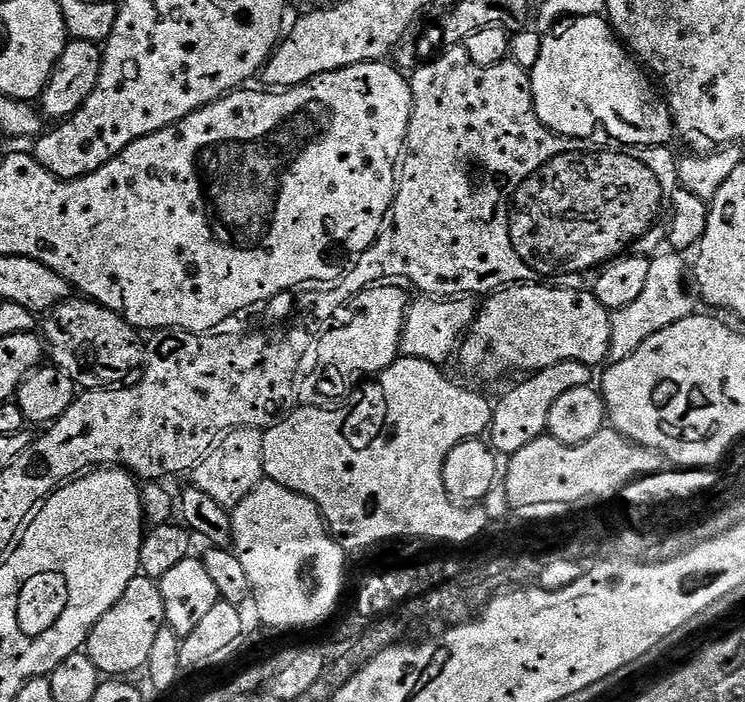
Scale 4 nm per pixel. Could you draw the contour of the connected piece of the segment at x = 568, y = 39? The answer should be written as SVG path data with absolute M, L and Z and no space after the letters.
M604 16L569 18L545 36L548 37L541 42L536 61L530 64L530 75L534 110L551 132L558 136L573 136L575 140L587 140L595 137L601 128L613 136L611 139L615 143L633 144L639 148L662 148L677 139L676 124L672 121L667 99L654 87L649 73L638 66L636 57L612 31L612 25Z

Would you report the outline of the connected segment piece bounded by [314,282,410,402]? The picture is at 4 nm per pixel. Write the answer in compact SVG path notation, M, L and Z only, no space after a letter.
M384 282L379 286L365 288L359 296L355 297L357 316L353 320L345 322L341 328L332 328L324 337L319 337L318 343L314 348L314 355L320 359L320 364L324 367L324 381L316 388L317 401L324 402L329 396L329 401L336 402L339 396L347 397L350 389L357 383L356 376L360 378L375 377L377 372L386 370L401 355L400 339L404 330L404 319L408 313L410 296L407 296L400 288L401 285L396 282Z

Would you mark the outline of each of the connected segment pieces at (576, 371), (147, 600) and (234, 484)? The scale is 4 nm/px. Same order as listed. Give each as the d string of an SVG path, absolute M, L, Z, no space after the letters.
M567 360L554 366L546 366L541 372L533 372L523 377L521 384L516 384L504 397L495 401L492 410L492 427L490 429L490 444L501 457L510 458L522 446L530 446L539 436L548 431L550 409L554 402L566 394L566 390L578 390L589 387L593 383L593 365Z
M141 574L134 578L134 582L130 582L130 586L126 586L126 594L122 594L122 598L118 598L118 602L114 602L114 606L110 606L110 610L106 610L106 614L102 614L102 618L98 618L94 630L88 636L86 645L88 657L105 677L127 677L129 675L127 672L136 672L139 668L141 671L147 665L150 650L154 647L154 637L158 635L158 630L163 627L165 627L164 602L160 585L157 581Z
M237 428L229 432L200 459L199 464L190 473L191 483L198 489L210 494L214 502L218 502L226 509L235 508L254 486L258 486L265 479L264 459L262 458L262 442L264 432L258 428Z

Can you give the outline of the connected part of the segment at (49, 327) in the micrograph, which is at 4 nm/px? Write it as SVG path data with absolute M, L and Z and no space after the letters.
M69 298L47 313L44 324L43 339L46 341L47 351L50 353L51 363L70 374L72 381L84 390L97 388L111 388L120 386L129 379L131 372L139 373L146 360L146 340L130 322L126 322L114 310L103 308L95 300L87 298Z

